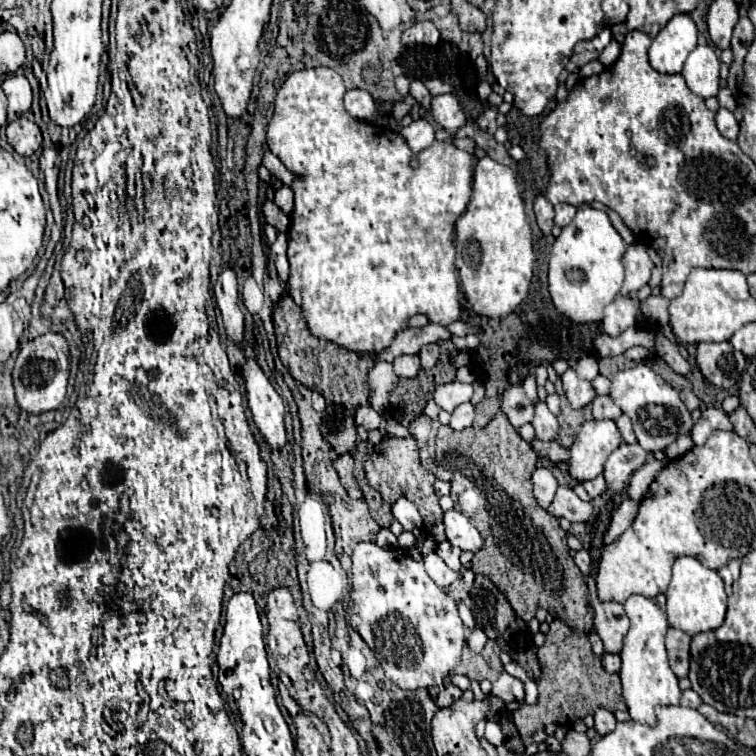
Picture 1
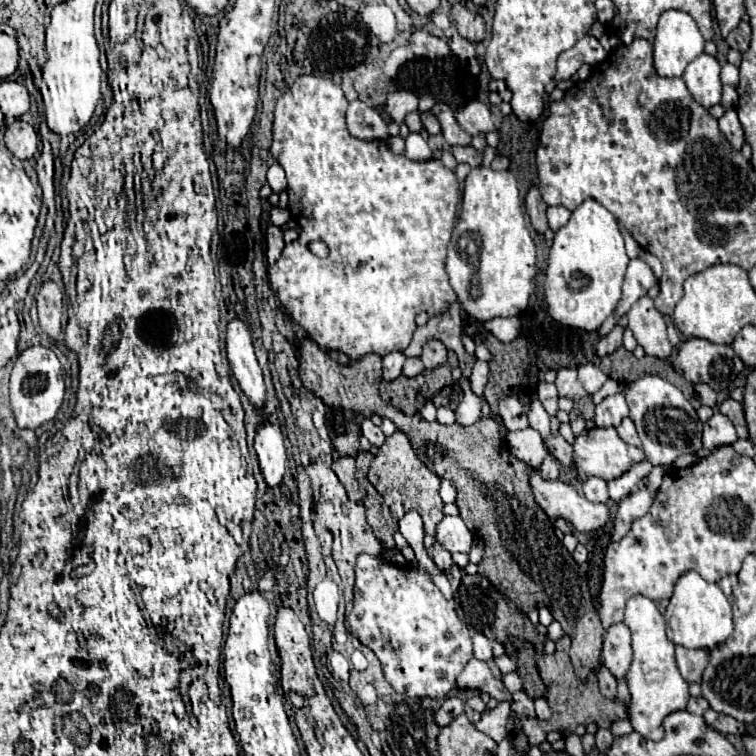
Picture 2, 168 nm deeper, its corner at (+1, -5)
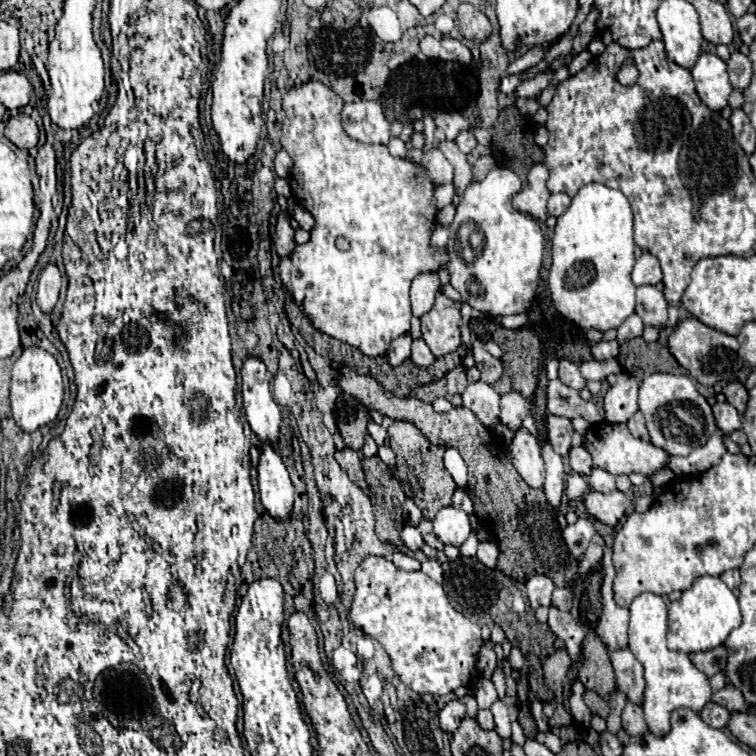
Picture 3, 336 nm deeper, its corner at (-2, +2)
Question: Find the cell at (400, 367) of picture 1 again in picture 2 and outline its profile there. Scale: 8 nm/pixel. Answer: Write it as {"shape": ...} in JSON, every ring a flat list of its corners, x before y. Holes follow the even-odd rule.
{"shape":[[407,358,407,360,405,360,403,374,405,374,407,378,415,378,415,376,417,376,417,374,421,374,423,370,425,370,425,366,423,366,421,358]]}

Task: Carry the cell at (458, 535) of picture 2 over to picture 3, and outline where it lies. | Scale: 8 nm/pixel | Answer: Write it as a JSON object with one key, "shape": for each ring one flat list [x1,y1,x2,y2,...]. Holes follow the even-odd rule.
{"shape":[[444,507,438,511,434,519,434,533,444,545,460,547,466,537,470,535,470,517,468,513,456,509,456,507]]}

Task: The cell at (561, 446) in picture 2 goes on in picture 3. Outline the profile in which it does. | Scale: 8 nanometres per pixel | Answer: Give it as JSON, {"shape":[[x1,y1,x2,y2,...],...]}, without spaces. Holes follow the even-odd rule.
{"shape":[[584,447,570,449,570,467,580,475,590,475,592,471,592,457]]}

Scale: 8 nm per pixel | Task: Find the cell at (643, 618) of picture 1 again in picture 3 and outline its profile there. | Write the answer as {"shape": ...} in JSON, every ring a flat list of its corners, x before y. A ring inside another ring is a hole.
{"shape":[[642,593,630,605,630,629,628,629,630,651,644,665,644,679,646,679,644,715,650,733,654,733,656,737,664,737,670,731,672,711,686,707,700,713,712,695,708,677,694,667,688,655,670,651,666,647,666,629,668,629,666,617,668,617,668,607,658,595]]}

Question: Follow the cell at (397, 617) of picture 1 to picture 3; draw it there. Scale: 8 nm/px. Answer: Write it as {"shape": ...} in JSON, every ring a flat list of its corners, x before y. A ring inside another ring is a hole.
{"shape":[[376,555,366,557,356,567,354,583,356,595,350,619,384,647,404,685,420,695,448,695,462,685,474,685,476,659,484,643,480,625,450,605,440,583,422,571,402,571,386,557]]}

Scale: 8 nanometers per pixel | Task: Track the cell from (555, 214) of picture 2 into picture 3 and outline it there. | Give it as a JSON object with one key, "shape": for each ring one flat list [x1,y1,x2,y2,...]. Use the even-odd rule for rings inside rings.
{"shape":[[552,193,548,199,548,213,554,217,560,217,570,205,570,197,566,193]]}

